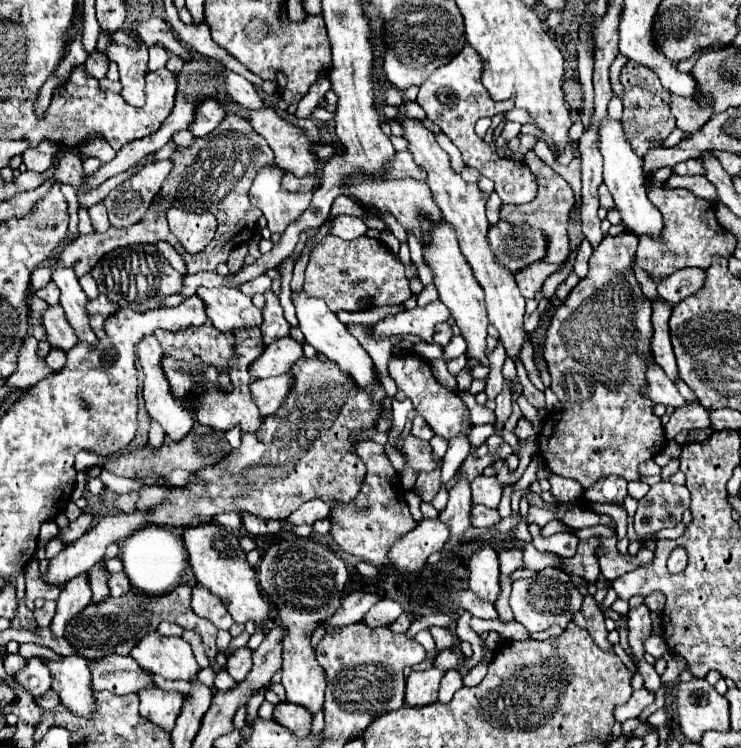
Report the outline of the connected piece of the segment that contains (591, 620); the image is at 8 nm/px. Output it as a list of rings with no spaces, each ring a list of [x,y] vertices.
[[[584,596],[582,600],[582,606],[580,610],[574,614],[574,622],[582,628],[586,628],[590,632],[590,636],[596,640],[596,644],[608,652],[614,652],[612,650],[612,644],[608,642],[608,632],[604,628],[604,614],[602,610],[596,606],[596,600],[594,596]]]

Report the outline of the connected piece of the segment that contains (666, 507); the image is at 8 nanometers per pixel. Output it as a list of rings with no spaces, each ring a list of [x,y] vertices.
[[[660,482],[652,486],[650,492],[640,500],[634,516],[636,536],[642,538],[662,528],[676,526],[678,522],[682,522],[682,514],[688,508],[690,492],[686,486],[676,486],[670,482]]]

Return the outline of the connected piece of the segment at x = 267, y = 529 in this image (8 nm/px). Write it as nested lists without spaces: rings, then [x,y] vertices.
[[[240,512],[240,516],[242,516],[242,526],[250,534],[256,534],[256,536],[276,534],[282,528],[282,522],[278,522],[278,520],[264,520],[264,518],[258,518],[258,516],[250,514],[250,512]]]

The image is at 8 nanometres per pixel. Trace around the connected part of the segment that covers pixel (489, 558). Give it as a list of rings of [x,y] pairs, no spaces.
[[[482,544],[470,558],[470,590],[480,600],[494,604],[500,594],[498,576],[498,554],[492,546]]]

